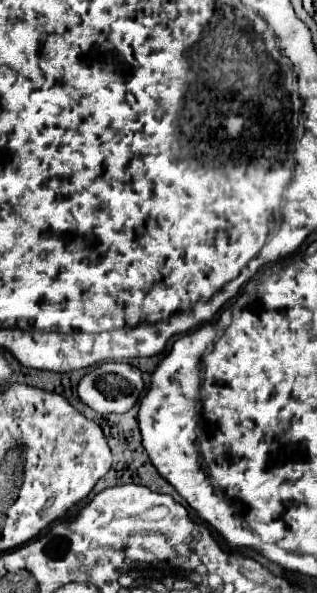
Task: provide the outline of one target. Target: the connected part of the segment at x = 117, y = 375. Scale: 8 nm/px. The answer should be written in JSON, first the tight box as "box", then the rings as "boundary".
{"box":[78,361,144,415],"boundary":[[[108,361],[92,369],[88,375],[82,377],[78,385],[78,395],[80,399],[92,407],[94,411],[106,415],[106,413],[126,413],[134,407],[134,403],[140,399],[144,391],[144,379],[142,371],[130,363],[118,363],[118,361]]]}

